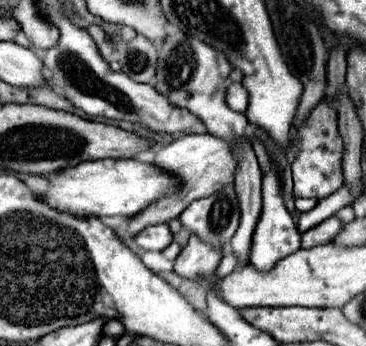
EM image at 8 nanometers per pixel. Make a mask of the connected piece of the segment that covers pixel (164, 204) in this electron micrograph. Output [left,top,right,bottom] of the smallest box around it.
[127,132,239,236]

